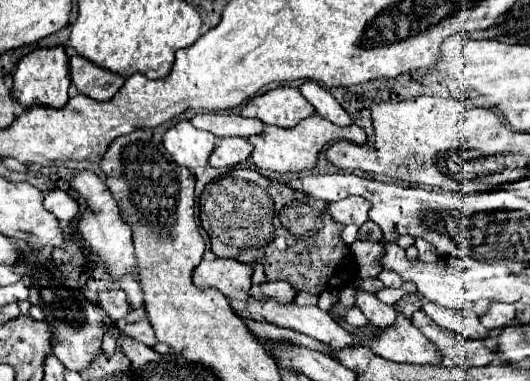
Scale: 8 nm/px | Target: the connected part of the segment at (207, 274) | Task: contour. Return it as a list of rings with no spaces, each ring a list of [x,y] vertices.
[[[203,259],[193,269],[193,283],[201,289],[217,287],[225,297],[245,301],[249,297],[253,267],[235,259]]]

